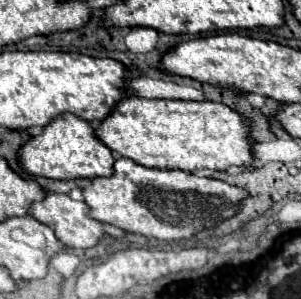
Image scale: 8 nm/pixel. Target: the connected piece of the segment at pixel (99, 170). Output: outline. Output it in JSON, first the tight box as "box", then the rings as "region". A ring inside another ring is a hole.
{"box":[19,114,113,180],"region":[[[61,114],[43,128],[39,136],[29,138],[19,148],[19,166],[31,176],[71,180],[71,178],[97,178],[113,174],[113,152],[95,138],[93,126],[73,114]]]}

